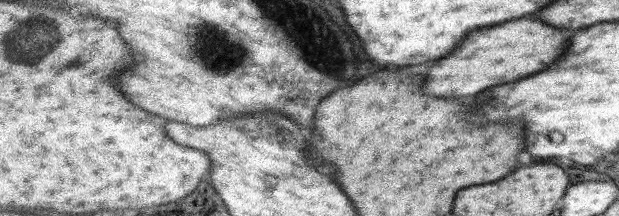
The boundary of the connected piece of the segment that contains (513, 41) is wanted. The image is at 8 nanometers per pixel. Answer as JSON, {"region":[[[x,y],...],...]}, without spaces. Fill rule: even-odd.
{"region":[[[529,17],[511,21],[507,25],[479,29],[479,33],[473,33],[467,41],[463,41],[457,53],[431,67],[427,93],[439,97],[475,97],[489,87],[513,83],[521,77],[541,73],[545,67],[553,67],[565,55],[569,39],[571,37],[561,29]]]}

